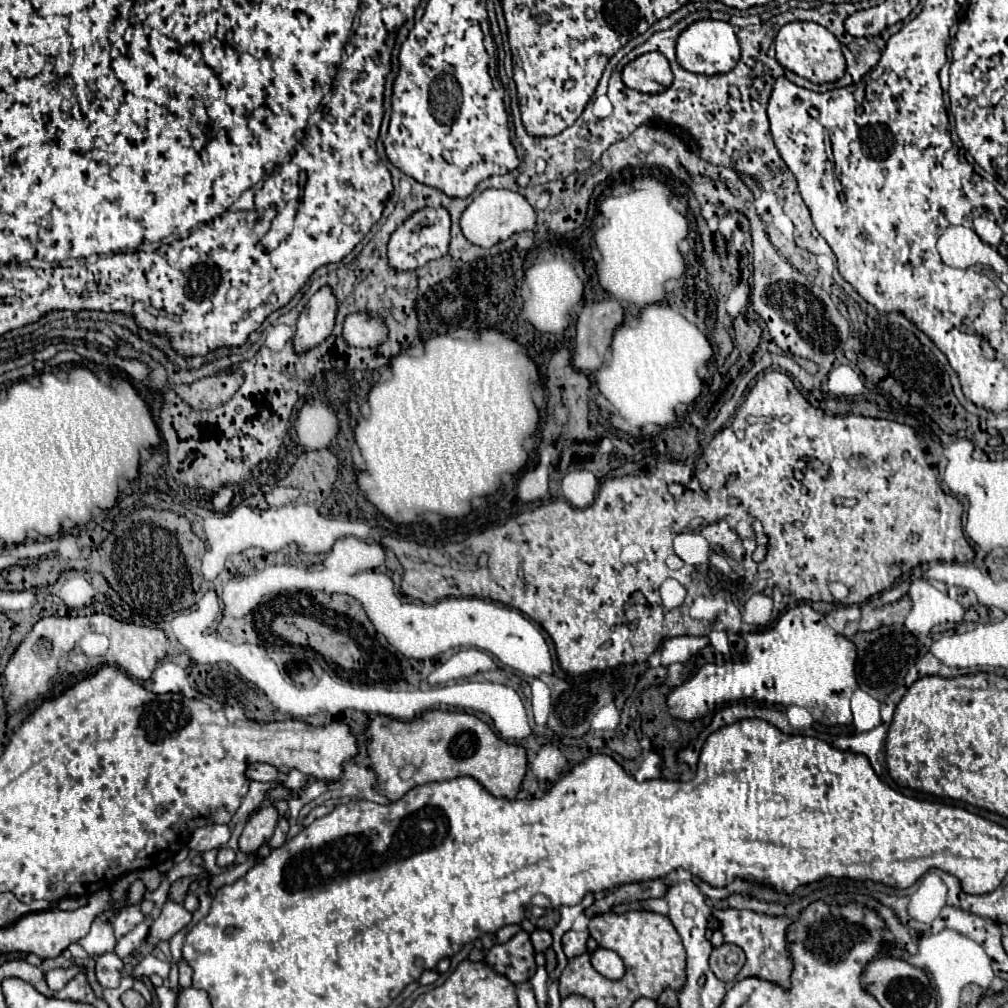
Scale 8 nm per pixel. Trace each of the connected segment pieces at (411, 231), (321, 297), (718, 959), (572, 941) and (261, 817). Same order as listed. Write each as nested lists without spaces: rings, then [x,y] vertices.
[[[440,207],[430,210],[418,210],[414,212],[390,238],[388,242],[388,266],[396,272],[400,270],[416,270],[418,266],[424,266],[430,260],[442,258],[448,254],[448,242],[450,242],[451,218],[447,209]]]
[[[320,288],[302,310],[296,332],[294,332],[294,350],[298,354],[312,350],[316,344],[324,342],[334,328],[334,314],[336,314],[336,298],[330,288]]]
[[[722,944],[710,954],[710,968],[722,982],[732,982],[744,966],[744,952],[734,944]]]
[[[584,930],[584,932],[566,932],[564,938],[562,938],[562,948],[564,948],[564,954],[568,958],[574,958],[574,956],[580,956],[586,952],[586,942],[590,938],[590,932]]]
[[[274,806],[258,810],[254,816],[250,816],[248,824],[242,830],[242,836],[238,840],[238,846],[244,854],[254,854],[262,844],[266,844],[276,828],[278,812]]]

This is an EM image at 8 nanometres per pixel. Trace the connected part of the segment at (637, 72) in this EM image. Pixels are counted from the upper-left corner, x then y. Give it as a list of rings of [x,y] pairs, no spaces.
[[[648,52],[638,56],[624,68],[622,80],[632,90],[644,94],[660,94],[670,88],[674,76],[664,54]]]

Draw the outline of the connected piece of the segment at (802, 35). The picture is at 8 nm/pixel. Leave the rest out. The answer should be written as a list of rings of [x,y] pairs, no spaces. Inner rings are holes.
[[[790,22],[782,26],[776,36],[776,60],[780,62],[782,68],[814,84],[836,82],[846,72],[846,60],[844,60],[840,42],[832,32],[828,32],[824,26],[816,22]]]

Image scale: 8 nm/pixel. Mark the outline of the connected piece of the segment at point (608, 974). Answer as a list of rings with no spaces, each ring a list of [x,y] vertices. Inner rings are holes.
[[[598,948],[591,953],[591,963],[593,967],[608,979],[618,980],[625,974],[625,967],[618,955],[612,950]]]

